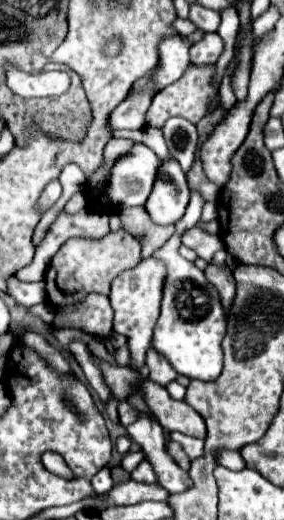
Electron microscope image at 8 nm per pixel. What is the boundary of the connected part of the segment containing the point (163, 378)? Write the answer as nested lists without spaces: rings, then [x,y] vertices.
[[[149,348],[149,354],[147,354],[147,366],[151,370],[149,378],[161,386],[167,386],[169,382],[173,382],[177,378],[177,372],[171,368],[171,364],[159,356],[153,348]]]

